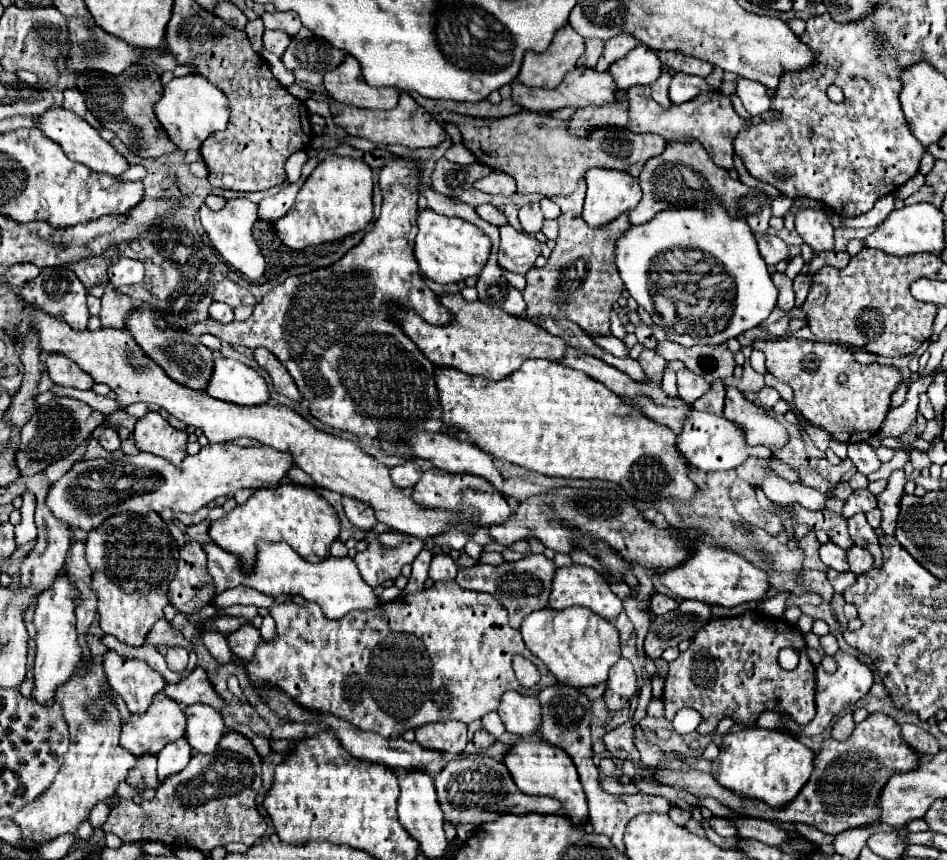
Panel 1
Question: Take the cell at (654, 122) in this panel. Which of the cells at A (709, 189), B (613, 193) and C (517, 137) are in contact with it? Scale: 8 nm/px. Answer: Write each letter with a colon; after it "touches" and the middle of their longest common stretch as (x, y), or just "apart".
A: touches (703, 147)
B: apart
C: touches (647, 132)

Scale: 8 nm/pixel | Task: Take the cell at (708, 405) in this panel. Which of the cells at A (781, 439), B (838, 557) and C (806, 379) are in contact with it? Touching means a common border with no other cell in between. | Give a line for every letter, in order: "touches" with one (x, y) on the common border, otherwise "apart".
A: touches (724, 400)
B: apart
C: apart

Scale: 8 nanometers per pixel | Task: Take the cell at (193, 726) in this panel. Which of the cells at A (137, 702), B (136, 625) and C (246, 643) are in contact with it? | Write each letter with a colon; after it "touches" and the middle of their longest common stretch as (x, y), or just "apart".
A: apart
B: apart
C: apart

